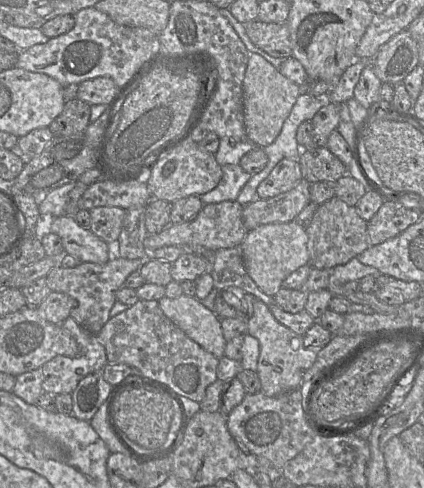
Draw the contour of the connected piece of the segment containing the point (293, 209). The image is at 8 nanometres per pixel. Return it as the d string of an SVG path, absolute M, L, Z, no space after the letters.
M302 179L290 191L244 205L242 219L246 230L270 223L294 221L310 202L309 189L310 183Z

